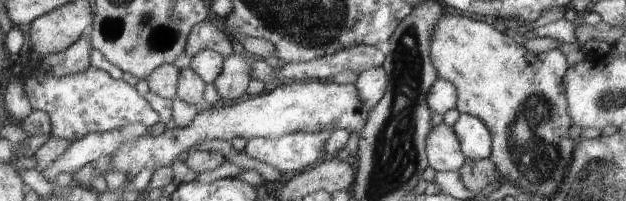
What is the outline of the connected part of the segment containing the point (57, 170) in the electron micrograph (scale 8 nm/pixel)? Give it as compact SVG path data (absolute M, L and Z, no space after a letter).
M136 123L118 130L90 133L70 142L64 154L46 167L41 175L52 185L62 172L74 174L85 164L95 162L100 156L111 156L126 141L137 141L141 136L150 135L147 126Z

